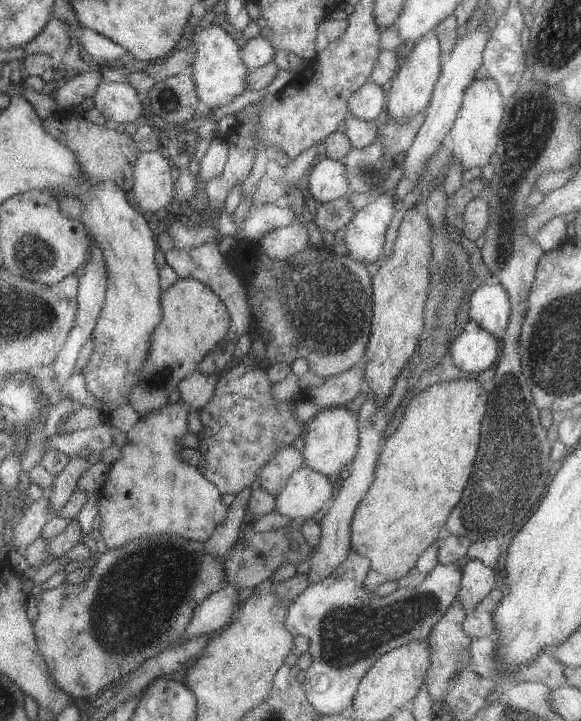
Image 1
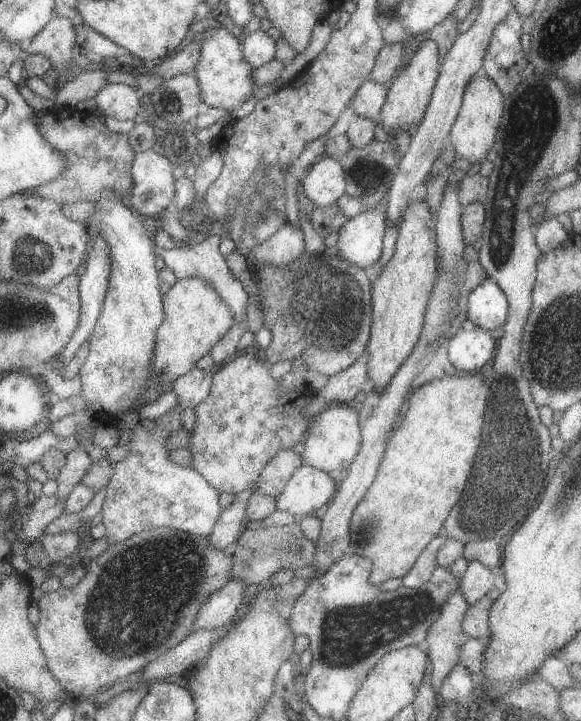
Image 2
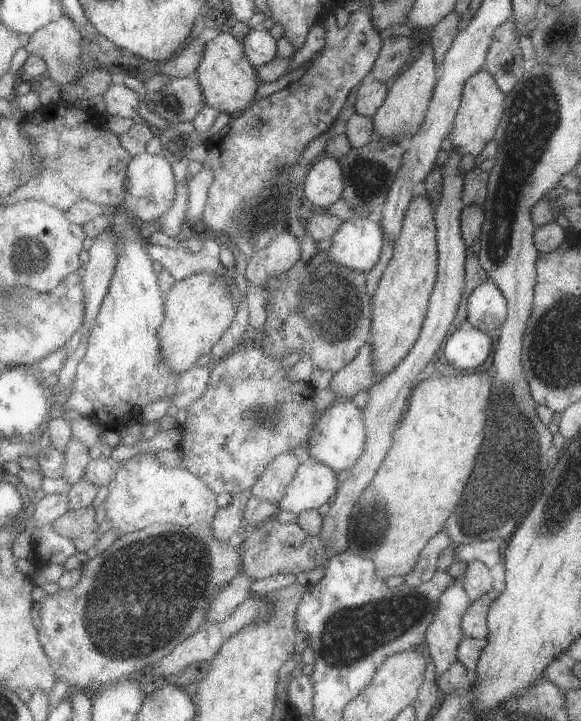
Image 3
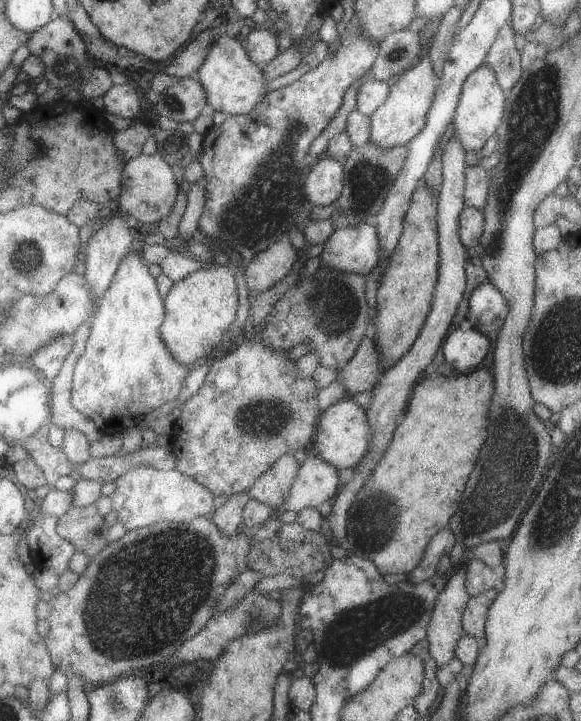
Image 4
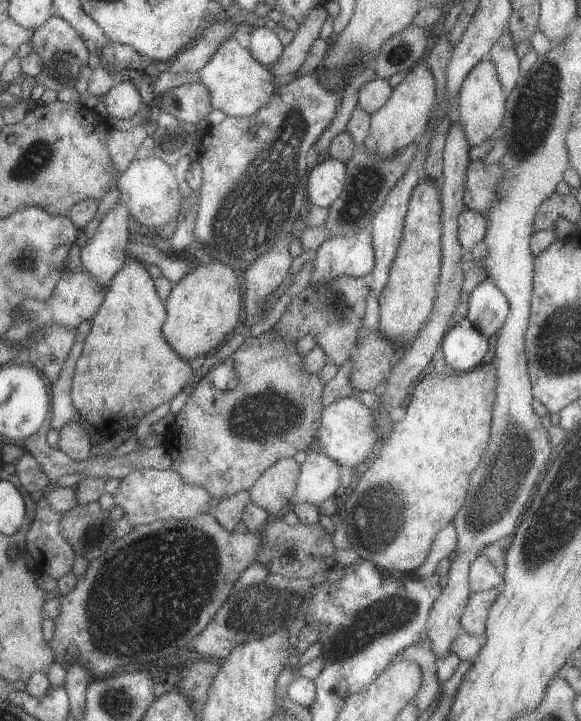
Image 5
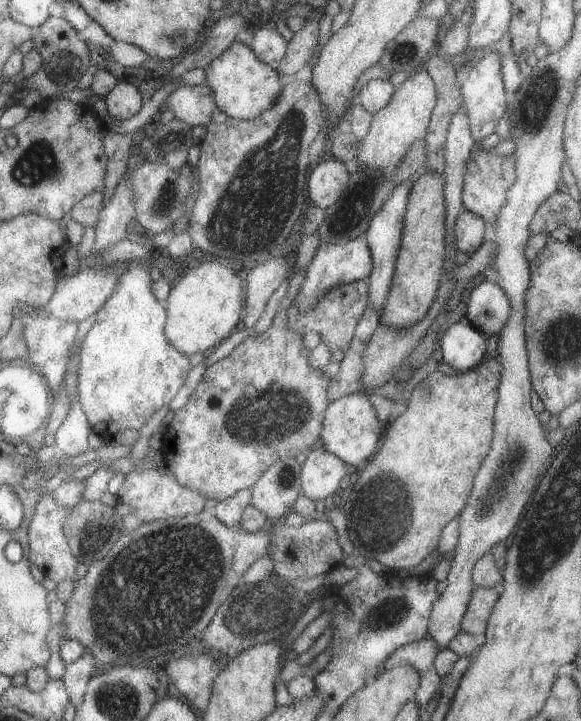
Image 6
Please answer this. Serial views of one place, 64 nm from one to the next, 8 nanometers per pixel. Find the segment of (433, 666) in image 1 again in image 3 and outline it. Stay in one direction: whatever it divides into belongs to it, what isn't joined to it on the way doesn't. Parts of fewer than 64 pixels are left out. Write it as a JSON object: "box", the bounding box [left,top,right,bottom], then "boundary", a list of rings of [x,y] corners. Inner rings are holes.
{"box":[425,580,471,678],"boundary":[[[453,580],[447,590],[441,592],[435,608],[435,616],[425,632],[427,660],[435,664],[437,678],[457,662],[457,646],[465,638],[461,632],[461,616],[467,612],[471,600],[463,590],[461,580]]]}

